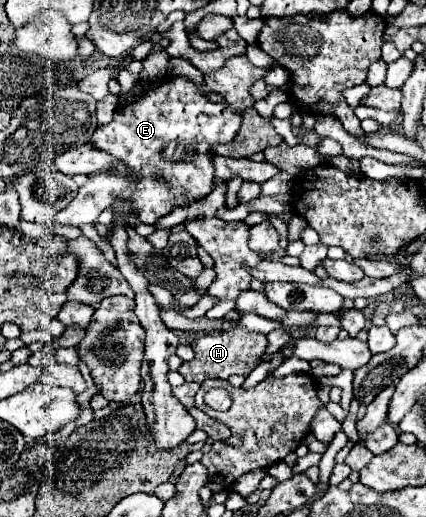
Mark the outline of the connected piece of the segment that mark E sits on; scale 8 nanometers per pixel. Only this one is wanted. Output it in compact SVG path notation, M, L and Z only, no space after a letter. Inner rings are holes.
M242 54L228 58L220 70L204 74L202 88L186 76L166 78L156 88L148 90L138 102L116 108L112 122L98 126L90 144L124 162L136 182L130 182L116 168L94 172L56 220L70 226L96 222L102 210L110 208L116 200L122 200L134 206L144 224L156 224L176 206L186 206L192 200L206 198L216 180L212 146L228 144L236 138L242 124L242 112L252 108L256 102L250 88L256 80L264 78L266 72L268 68L254 66L248 56ZM208 94L222 96L222 102L212 104Z

